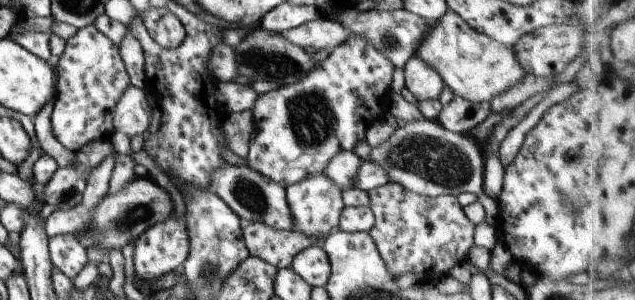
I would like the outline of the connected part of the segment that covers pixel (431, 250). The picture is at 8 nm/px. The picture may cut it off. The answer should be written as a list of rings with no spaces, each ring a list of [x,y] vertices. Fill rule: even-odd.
[[[387,183],[368,192],[369,208],[375,217],[374,227],[368,232],[374,240],[388,272],[395,278],[414,272],[430,279],[448,274],[448,268],[465,261],[475,246],[475,225],[468,220],[463,207],[453,195],[437,198],[424,197]],[[434,258],[434,260],[430,260]]]

